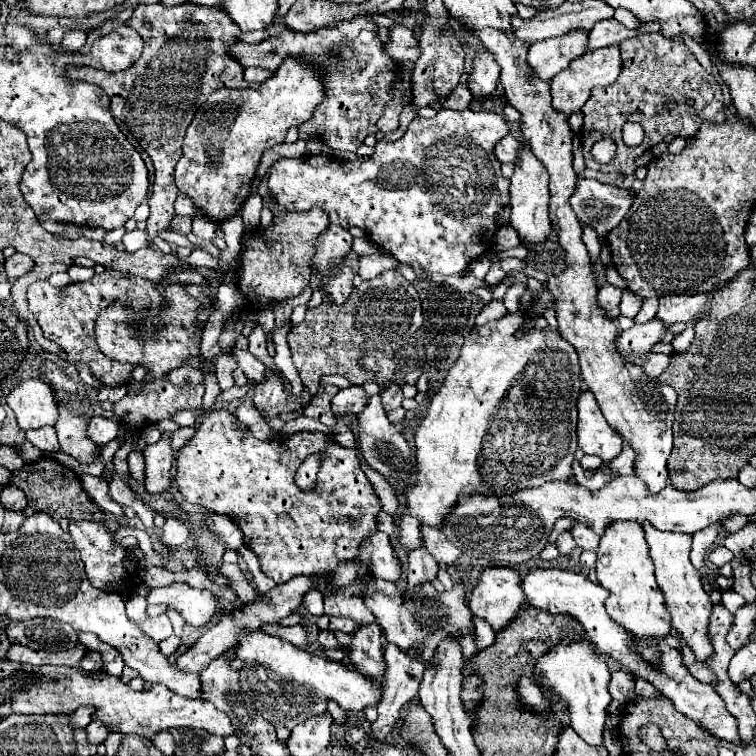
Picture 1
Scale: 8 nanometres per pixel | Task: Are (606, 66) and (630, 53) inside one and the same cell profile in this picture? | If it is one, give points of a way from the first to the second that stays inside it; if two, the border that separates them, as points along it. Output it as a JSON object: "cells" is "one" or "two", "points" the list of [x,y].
{"cells":"two","points":[[581,111],[583,105],[589,100],[591,91],[594,88],[608,87],[615,83],[617,77],[619,77],[622,59],[621,52],[617,46]]}

